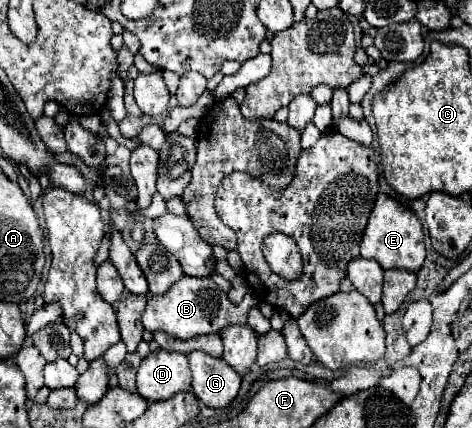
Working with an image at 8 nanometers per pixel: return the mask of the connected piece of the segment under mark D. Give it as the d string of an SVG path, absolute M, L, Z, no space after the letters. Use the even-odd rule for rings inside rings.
M156 350L142 360L136 390L150 402L168 400L182 390L190 390L190 380L188 358L184 354Z

